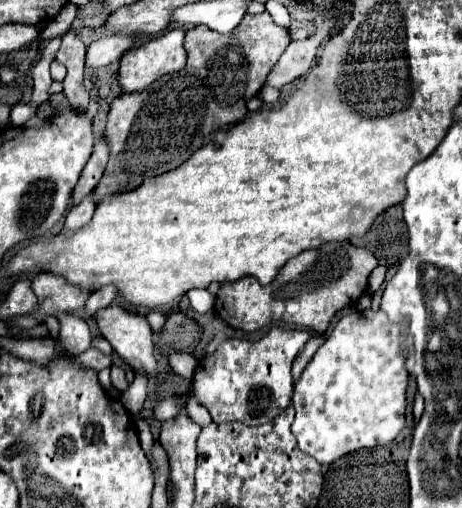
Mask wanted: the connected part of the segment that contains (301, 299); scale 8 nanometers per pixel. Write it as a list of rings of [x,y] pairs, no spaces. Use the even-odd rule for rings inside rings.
[[[349,241],[323,243],[317,249],[303,251],[289,259],[269,285],[261,285],[255,277],[223,283],[217,295],[215,311],[233,329],[257,331],[265,325],[283,321],[323,333],[337,311],[355,303],[367,291],[367,277],[375,267],[377,259],[365,247],[351,245]]]

